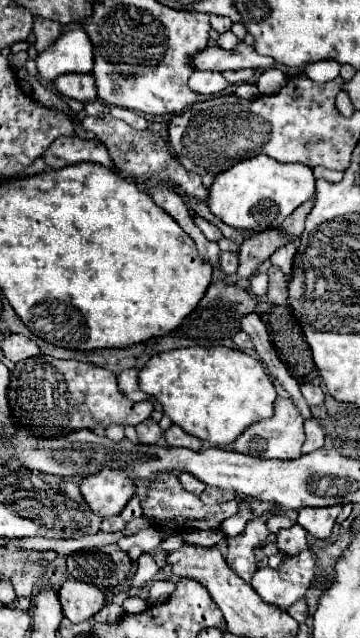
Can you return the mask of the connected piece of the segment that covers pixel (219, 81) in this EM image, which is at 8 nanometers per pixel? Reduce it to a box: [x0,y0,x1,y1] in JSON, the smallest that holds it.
[188,71,230,95]

